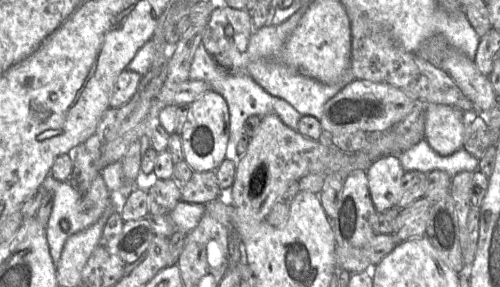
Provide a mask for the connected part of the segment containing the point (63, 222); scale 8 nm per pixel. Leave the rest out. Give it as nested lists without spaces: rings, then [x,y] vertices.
[[[101,174],[92,181],[88,191],[82,195],[70,182],[60,182],[48,175],[42,188],[50,193],[53,200],[52,212],[47,224],[47,240],[50,254],[57,267],[67,239],[73,234],[85,230],[93,225],[109,207],[111,203],[110,192]]]

